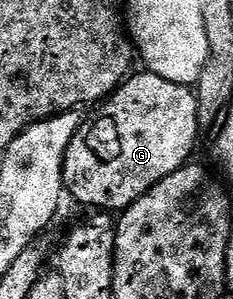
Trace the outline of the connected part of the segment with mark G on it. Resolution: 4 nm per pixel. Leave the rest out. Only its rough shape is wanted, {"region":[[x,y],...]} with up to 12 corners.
{"region":[[148,70],[86,119],[65,187],[124,210],[190,163],[197,93]]}

